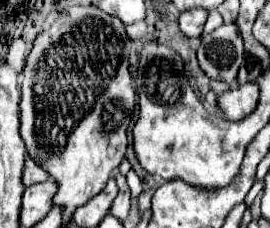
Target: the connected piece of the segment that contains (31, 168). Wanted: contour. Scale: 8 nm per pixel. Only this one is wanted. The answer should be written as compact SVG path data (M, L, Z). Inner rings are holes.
M25 159L25 171L23 171L23 181L25 181L25 187L33 185L33 183L41 183L49 179L49 173L43 169L43 167L37 167L37 163L33 163L33 159Z

